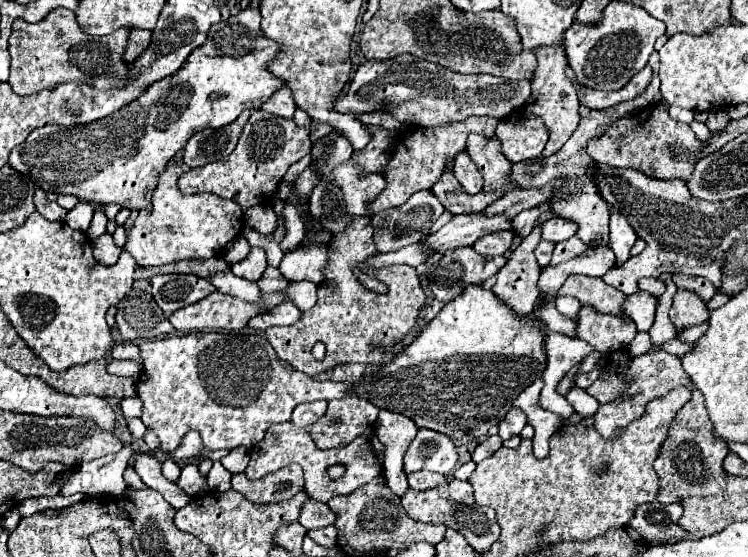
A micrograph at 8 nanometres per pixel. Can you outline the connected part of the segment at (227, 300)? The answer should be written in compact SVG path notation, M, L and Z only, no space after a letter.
M211 293L209 297L171 313L169 321L181 333L207 329L243 329L257 313L259 307L255 303L245 303L223 293Z

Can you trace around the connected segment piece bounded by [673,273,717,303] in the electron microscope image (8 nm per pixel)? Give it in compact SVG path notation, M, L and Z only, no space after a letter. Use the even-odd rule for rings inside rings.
M675 273L673 275L673 281L679 289L685 289L685 291L693 291L697 293L705 303L709 303L713 299L713 295L717 293L717 289L713 287L713 283L705 277L691 277L691 275L681 275L681 273Z

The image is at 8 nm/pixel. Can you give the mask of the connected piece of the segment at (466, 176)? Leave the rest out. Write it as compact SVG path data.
M467 153L457 155L453 173L455 173L457 181L463 185L465 193L475 195L475 193L479 193L483 189L483 177L481 177L481 173L477 171L477 165L469 159Z

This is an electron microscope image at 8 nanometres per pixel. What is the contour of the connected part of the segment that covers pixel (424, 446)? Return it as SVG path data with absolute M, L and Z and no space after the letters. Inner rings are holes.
M419 429L405 451L405 473L433 471L449 475L457 465L457 445L449 435L431 429Z

